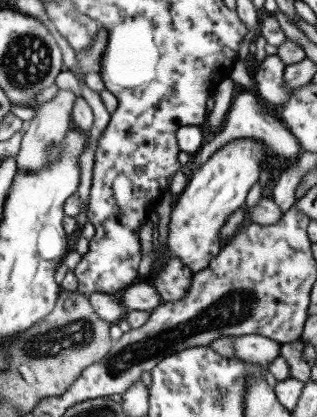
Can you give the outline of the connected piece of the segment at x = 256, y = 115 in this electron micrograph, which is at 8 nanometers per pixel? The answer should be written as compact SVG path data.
M253 91L240 92L234 99L231 99L229 108L225 113L224 120L220 126L219 133L208 144L204 144L198 153L195 153L191 164L184 169L186 178L190 177L194 169L198 169L204 161L208 161L208 157L214 153L214 149L222 147L226 142L238 138L249 137L262 140L268 147L271 156L282 159L297 159L301 152L298 140L287 130L287 128L276 118L269 114L262 113L260 108L261 99Z

